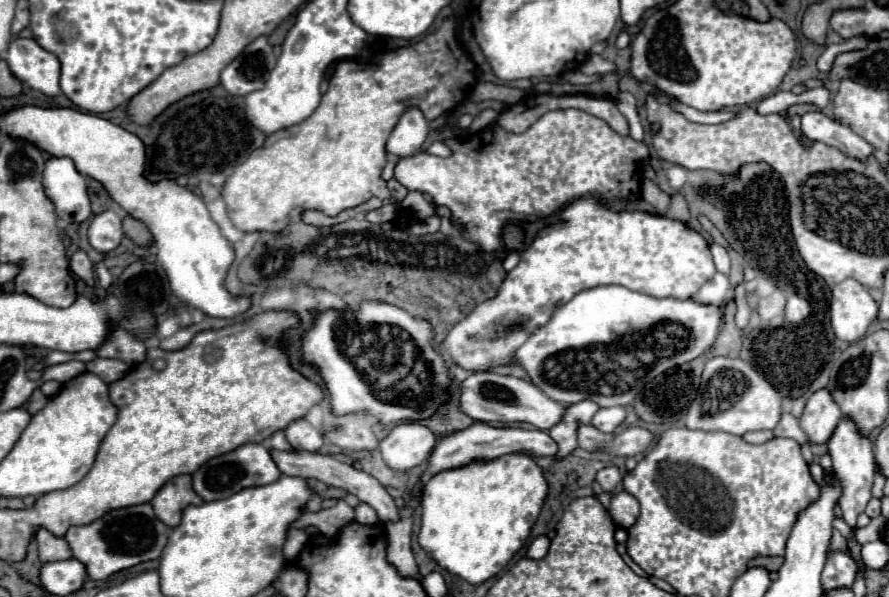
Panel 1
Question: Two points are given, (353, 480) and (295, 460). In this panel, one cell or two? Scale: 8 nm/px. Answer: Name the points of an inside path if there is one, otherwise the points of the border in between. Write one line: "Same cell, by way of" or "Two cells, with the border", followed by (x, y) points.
Same cell, by way of (325, 464)

